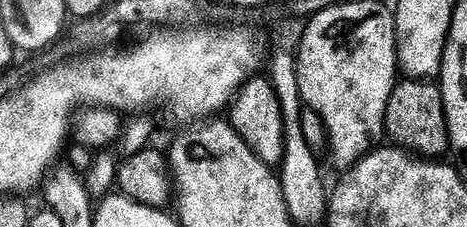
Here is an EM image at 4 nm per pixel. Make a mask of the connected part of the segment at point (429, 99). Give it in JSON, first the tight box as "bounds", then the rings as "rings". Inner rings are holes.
{"bounds":[385,78,450,157],"rings":[[[402,78],[387,101],[385,134],[396,146],[418,157],[441,157],[450,150],[447,113],[440,86],[427,79]]]}

